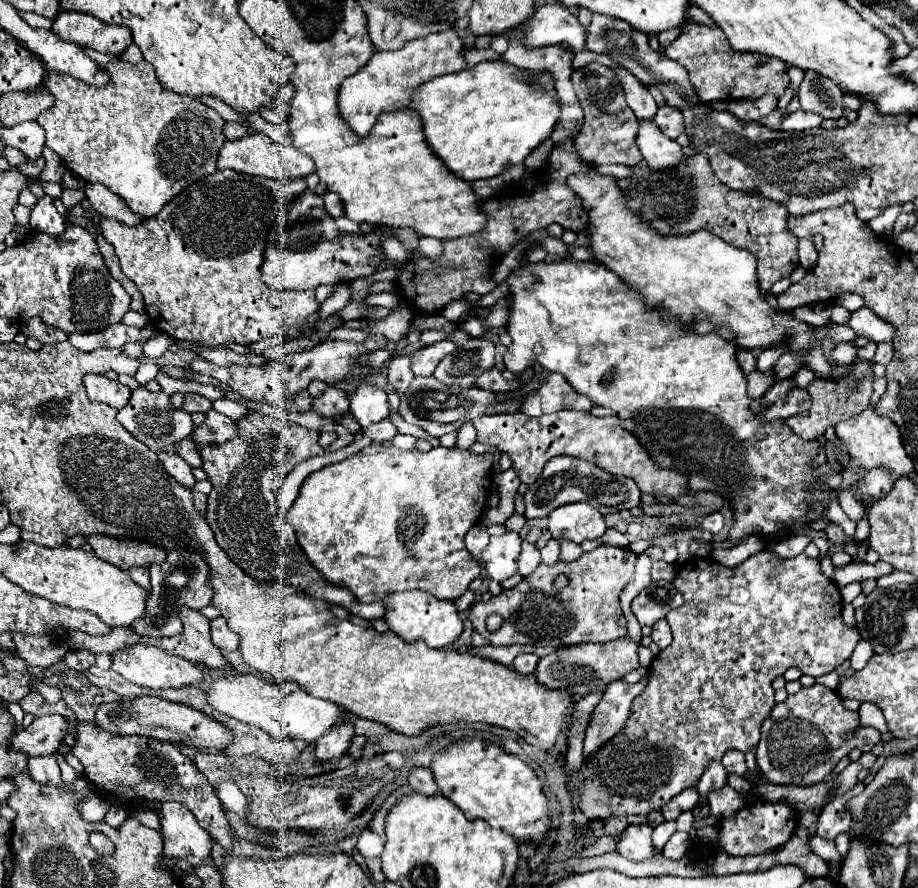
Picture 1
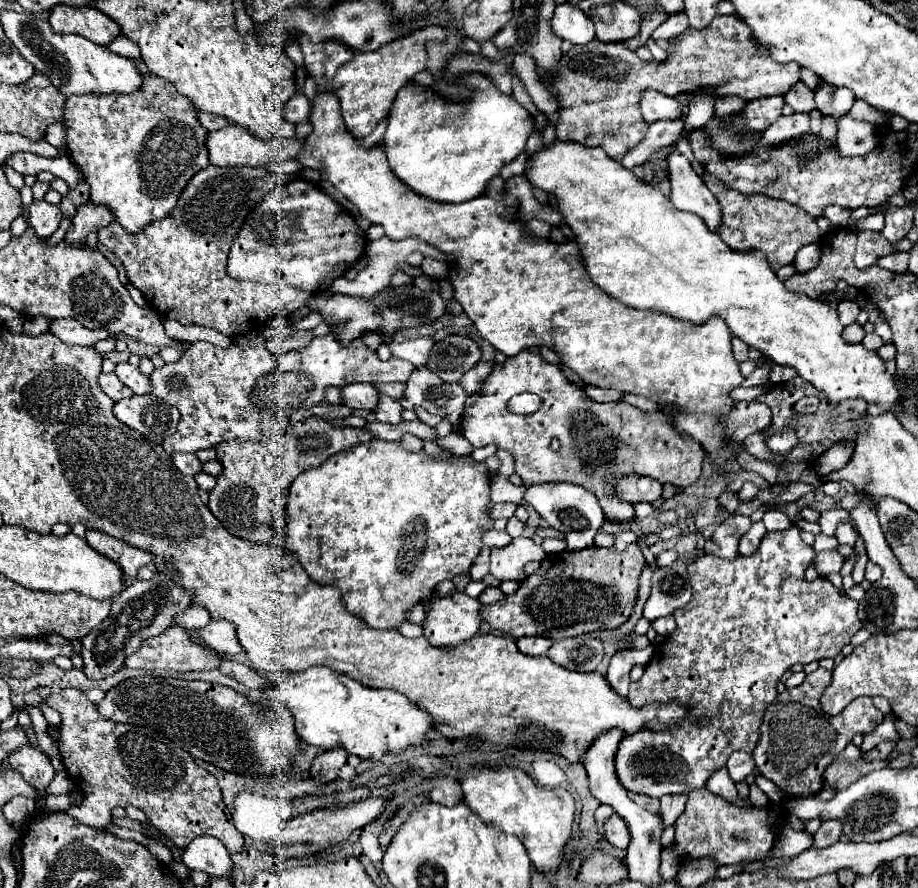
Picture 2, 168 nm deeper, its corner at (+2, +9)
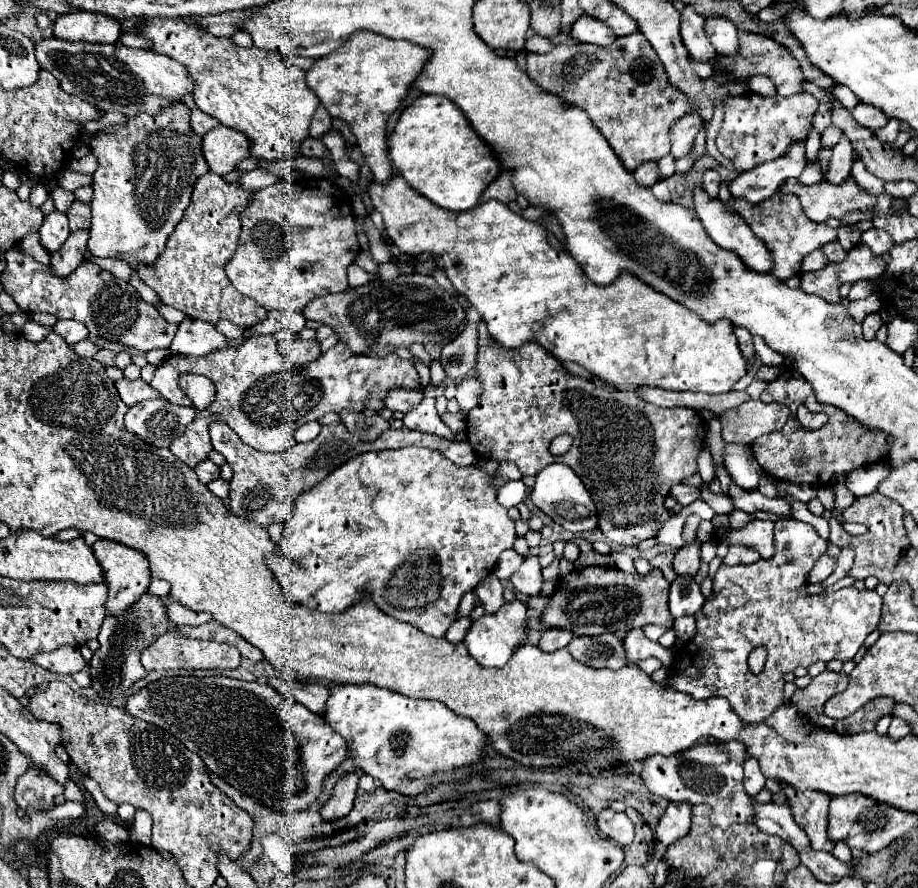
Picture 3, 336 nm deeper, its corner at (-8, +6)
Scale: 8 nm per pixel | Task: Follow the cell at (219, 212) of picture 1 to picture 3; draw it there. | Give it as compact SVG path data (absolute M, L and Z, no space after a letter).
M207 171L193 187L193 197L175 227L165 251L153 267L141 267L141 279L153 287L165 305L183 311L191 319L217 323L219 319L235 321L241 327L253 327L267 317L264 307L245 299L227 279L225 263L233 257L239 239L239 211L249 203L249 191L227 183L221 175Z

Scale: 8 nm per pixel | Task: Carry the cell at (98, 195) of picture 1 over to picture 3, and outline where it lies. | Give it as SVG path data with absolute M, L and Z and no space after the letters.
M89 231L71 233L69 239L63 243L61 251L57 251L57 255L51 255L51 261L49 261L51 273L57 277L71 275L77 269L77 265L83 261L87 239L89 239Z

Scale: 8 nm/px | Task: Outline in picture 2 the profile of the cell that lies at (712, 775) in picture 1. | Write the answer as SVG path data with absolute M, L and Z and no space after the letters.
M719 768L705 784L705 788L717 796L723 796L725 800L737 804L737 806L751 806L749 800L737 800L737 790L735 790L735 782L731 780L727 768Z

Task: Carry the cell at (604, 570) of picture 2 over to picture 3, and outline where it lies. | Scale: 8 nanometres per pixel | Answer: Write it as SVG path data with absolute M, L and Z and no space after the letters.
M585 567L561 577L551 603L543 611L543 623L547 627L567 629L573 635L617 633L649 623L671 629L675 619L671 617L667 603L669 581L659 569L649 575L627 575L625 571L613 567Z

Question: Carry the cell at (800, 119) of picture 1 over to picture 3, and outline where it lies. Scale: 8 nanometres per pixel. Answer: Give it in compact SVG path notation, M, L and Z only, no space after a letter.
M793 143L789 155L761 163L753 171L739 173L731 183L729 191L735 199L745 199L749 203L761 203L775 195L787 179L797 179L805 167L805 145Z

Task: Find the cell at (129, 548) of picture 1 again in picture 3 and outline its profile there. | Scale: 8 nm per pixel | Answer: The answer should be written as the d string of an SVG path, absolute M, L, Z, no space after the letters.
M99 539L93 545L93 553L95 553L95 559L99 561L99 565L105 571L105 575L103 575L105 581L103 583L109 589L109 597L105 601L107 615L119 617L133 603L137 603L137 599L147 591L149 581L151 581L149 565L145 563L145 559L141 559L141 555L137 555L137 551L129 551L129 547L121 547L119 543L113 543L113 541L107 541L107 539Z

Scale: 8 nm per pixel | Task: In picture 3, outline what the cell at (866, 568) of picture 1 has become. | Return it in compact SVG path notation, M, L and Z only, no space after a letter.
M823 555L823 557L815 563L813 571L809 573L809 583L821 583L827 575L831 575L833 569L835 569L835 559L829 557L829 555Z

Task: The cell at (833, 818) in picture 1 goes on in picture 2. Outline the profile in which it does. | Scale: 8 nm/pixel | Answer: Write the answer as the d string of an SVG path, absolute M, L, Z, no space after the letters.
M823 820L821 826L819 826L819 830L813 836L813 840L815 840L813 846L815 848L827 848L827 846L835 844L839 840L839 836L841 836L841 824L839 824L839 820Z

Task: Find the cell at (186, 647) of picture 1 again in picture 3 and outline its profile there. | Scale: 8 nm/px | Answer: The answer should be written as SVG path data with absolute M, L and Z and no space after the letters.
M267 679L269 685L273 685L273 689L277 689L283 695L295 697L299 699L301 705L305 705L307 709L315 711L315 713L325 713L327 709L327 697L331 695L331 689L319 683L299 683L299 681L281 681L281 679Z

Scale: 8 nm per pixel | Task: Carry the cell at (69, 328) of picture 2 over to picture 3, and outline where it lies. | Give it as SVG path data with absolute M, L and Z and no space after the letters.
M57 321L53 331L57 335L61 335L69 345L77 343L77 341L83 341L89 335L89 331L85 331L85 325L77 323L77 321Z

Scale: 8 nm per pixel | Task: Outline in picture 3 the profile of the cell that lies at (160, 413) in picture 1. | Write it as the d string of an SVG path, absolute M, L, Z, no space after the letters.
M153 399L137 403L125 413L125 429L151 447L169 447L185 433L187 423L193 419L195 407L181 407L165 399Z

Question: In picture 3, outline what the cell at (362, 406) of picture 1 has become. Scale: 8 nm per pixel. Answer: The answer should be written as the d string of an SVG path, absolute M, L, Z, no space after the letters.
M425 397L417 407L413 407L413 411L405 413L403 423L409 429L423 431L423 433L433 433L433 435L441 435L443 439L465 439L463 433L451 431L441 421L441 417L439 417L439 413L435 409L435 397Z

